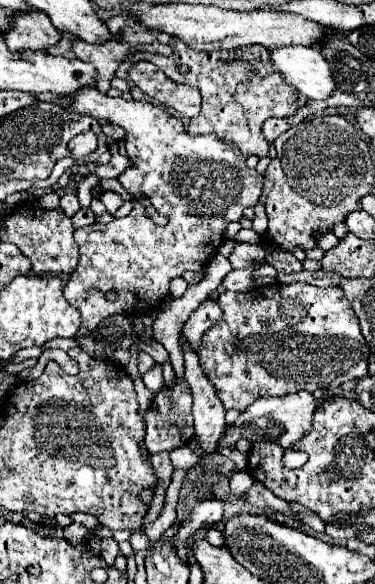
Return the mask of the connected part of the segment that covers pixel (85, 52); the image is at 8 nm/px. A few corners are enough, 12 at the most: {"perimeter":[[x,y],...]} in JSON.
{"perimeter":[[73,41],[73,53],[95,67],[101,93],[111,87],[125,45]]}

